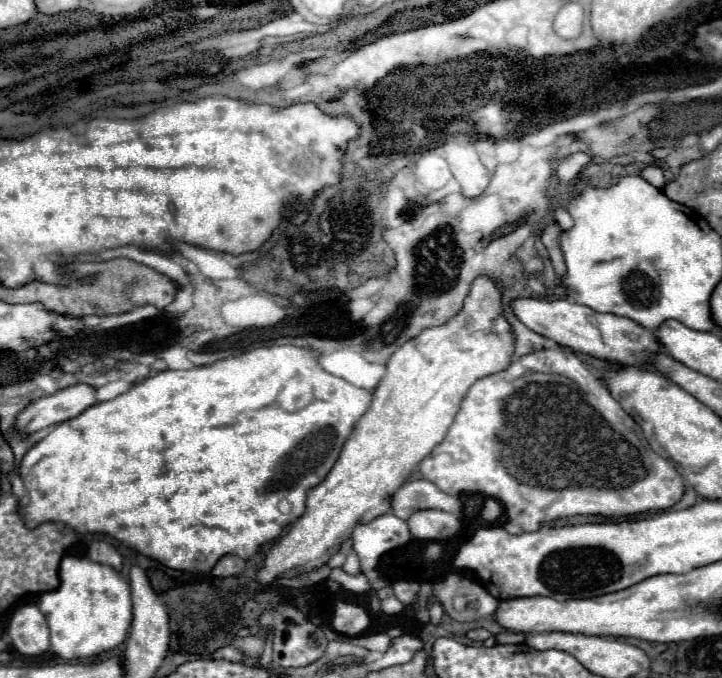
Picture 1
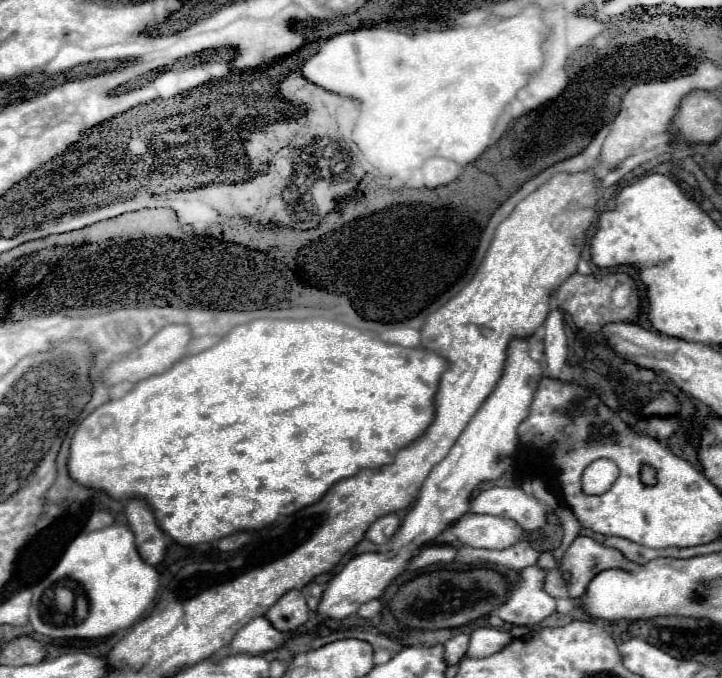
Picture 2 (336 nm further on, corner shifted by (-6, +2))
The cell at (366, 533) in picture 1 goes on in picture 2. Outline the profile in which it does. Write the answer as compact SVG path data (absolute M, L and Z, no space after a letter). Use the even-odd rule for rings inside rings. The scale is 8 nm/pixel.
M385 515L385 517L379 517L365 533L365 539L373 541L375 545L383 545L383 543L389 543L391 537L397 533L399 529L399 517L397 515Z

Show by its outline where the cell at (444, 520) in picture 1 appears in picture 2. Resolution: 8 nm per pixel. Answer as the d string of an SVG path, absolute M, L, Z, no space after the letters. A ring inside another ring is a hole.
M467 513L451 523L449 531L463 545L483 549L507 549L525 539L525 533L515 521L485 513Z

